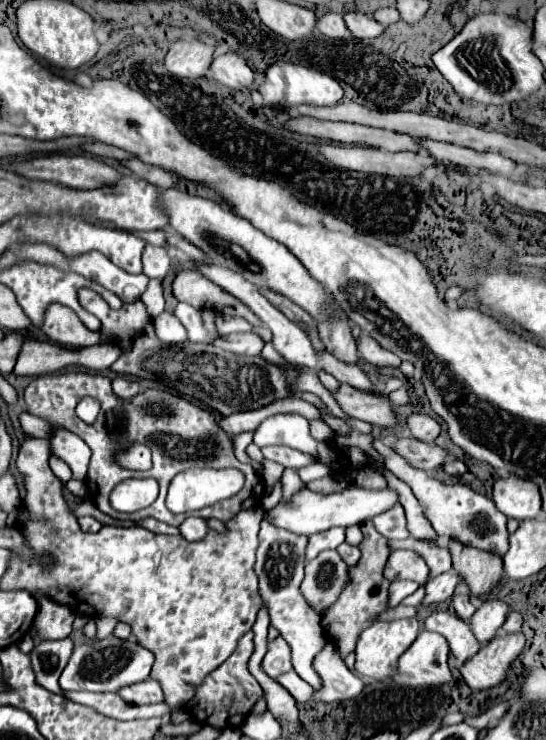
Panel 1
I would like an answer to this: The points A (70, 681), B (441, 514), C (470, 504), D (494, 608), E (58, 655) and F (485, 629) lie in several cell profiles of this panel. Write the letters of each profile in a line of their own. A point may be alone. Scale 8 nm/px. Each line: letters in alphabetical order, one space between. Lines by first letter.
A
B C
D F
E

